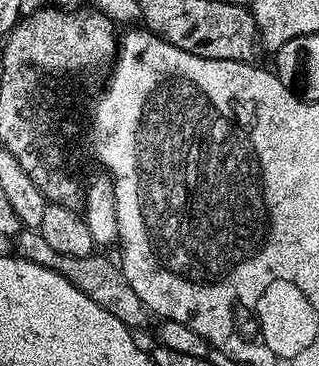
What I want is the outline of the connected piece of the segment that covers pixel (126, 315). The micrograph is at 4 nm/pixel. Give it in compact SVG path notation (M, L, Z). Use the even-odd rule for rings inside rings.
M23 228L16 235L16 254L17 257L28 260L32 264L40 264L49 270L55 270L57 274L63 274L71 284L80 288L84 296L91 298L100 308L112 312L116 320L120 320L124 325L131 328L146 326L152 321L150 309L136 296L132 289L132 284L128 284L128 276L124 276L121 265L110 258L101 258L98 252L88 256L64 256L64 252L56 252L44 240L44 236L36 228Z

